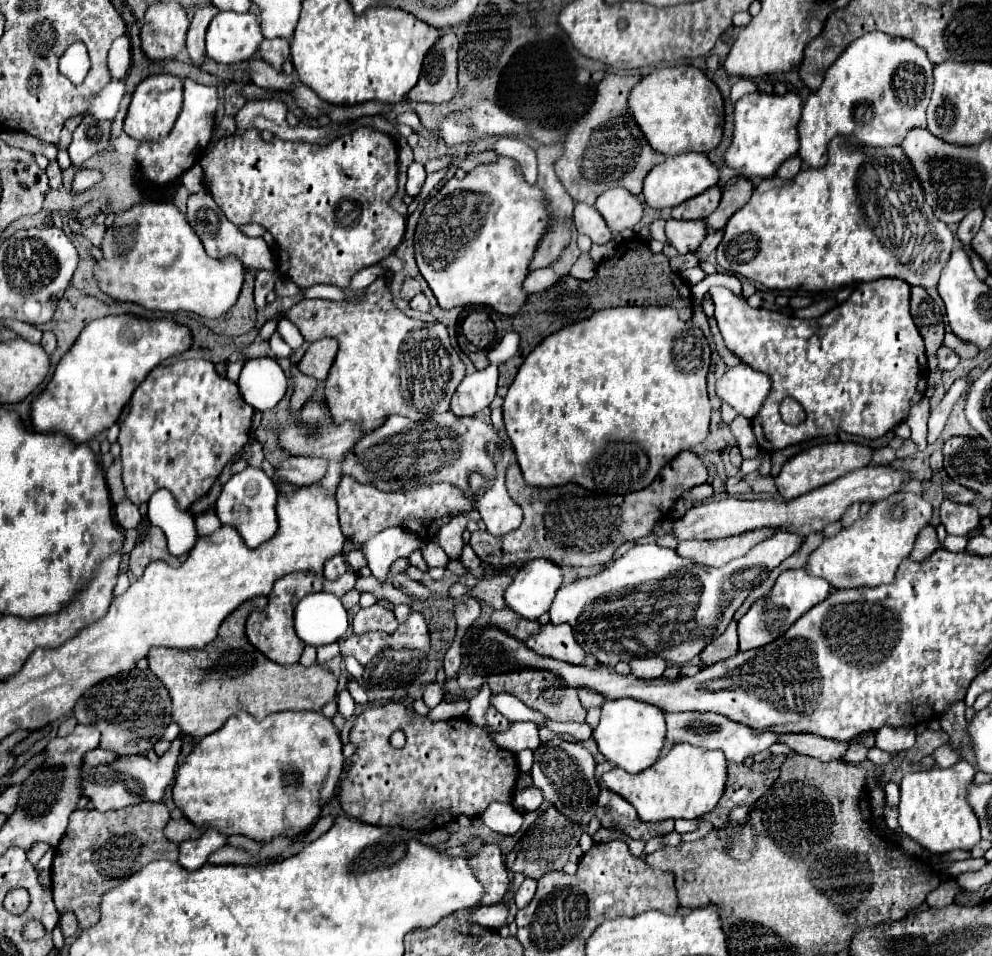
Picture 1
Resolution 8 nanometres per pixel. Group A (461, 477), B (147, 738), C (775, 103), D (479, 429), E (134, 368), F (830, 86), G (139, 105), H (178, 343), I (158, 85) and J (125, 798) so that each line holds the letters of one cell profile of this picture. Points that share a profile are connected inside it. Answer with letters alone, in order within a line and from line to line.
A D
B
C
E H
F
G I
J

